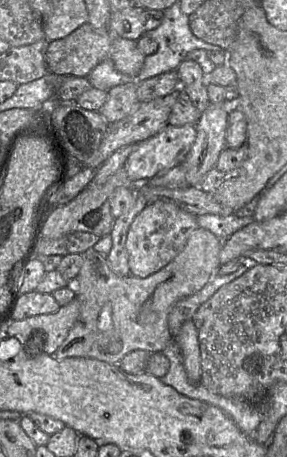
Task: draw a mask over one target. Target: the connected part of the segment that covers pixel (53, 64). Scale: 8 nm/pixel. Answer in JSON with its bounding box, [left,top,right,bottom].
[45,23,112,77]

